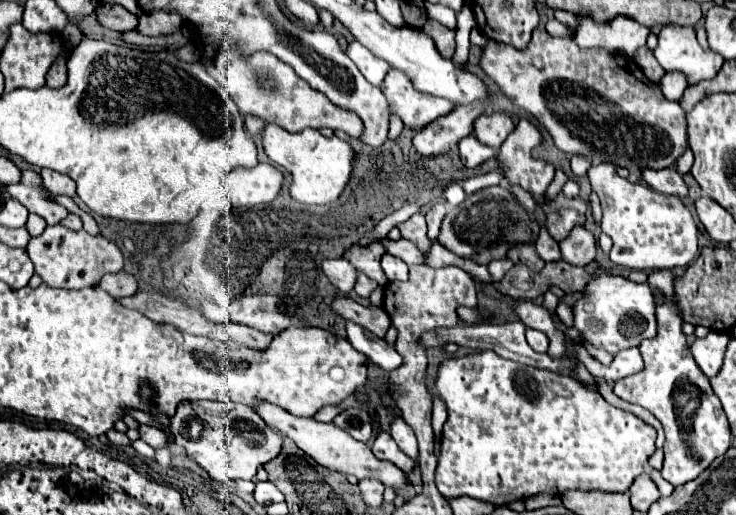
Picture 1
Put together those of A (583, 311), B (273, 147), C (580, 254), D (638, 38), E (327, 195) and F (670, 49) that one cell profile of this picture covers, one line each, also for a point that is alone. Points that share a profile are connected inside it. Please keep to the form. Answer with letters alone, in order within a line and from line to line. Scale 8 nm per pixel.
A
B E
C
D
F

